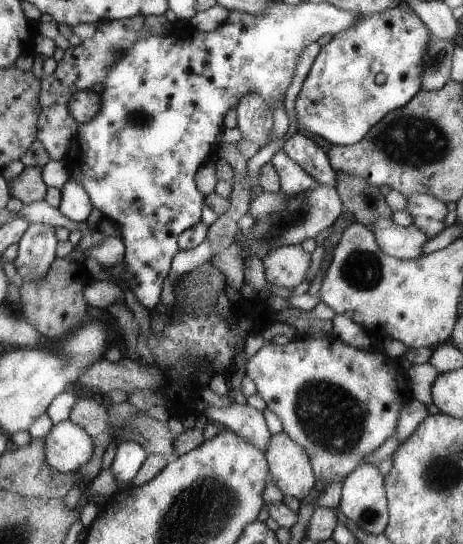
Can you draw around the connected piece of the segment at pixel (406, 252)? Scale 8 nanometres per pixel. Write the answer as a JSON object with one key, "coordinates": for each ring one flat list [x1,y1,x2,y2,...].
{"coordinates":[[377,217,367,228,372,232,383,254,401,260,421,255,421,247,429,239,413,223,402,227,385,217]]}

